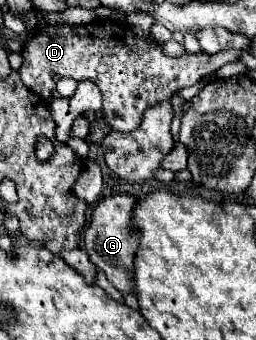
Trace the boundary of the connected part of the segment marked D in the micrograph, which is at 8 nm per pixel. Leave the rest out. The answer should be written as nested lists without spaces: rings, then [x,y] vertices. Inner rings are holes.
[[[96,19],[94,25],[82,27],[42,27],[26,41],[22,51],[24,63],[20,67],[22,83],[34,89],[40,97],[50,97],[56,89],[52,75],[80,79],[92,79],[102,93],[102,111],[110,129],[134,131],[140,125],[144,109],[166,101],[176,89],[190,87],[206,75],[214,75],[228,61],[240,59],[240,49],[226,49],[214,55],[208,53],[184,53],[182,57],[166,57],[154,39],[138,37],[126,23],[112,19]]]

